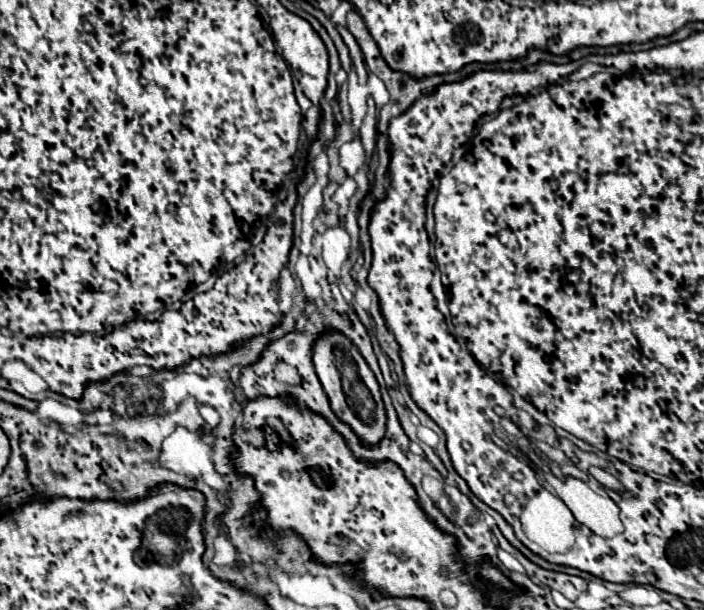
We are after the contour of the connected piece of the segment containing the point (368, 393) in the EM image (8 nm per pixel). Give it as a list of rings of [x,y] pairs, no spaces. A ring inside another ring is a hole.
[[[325,330],[313,344],[313,366],[329,396],[333,412],[347,422],[365,444],[377,444],[385,434],[385,408],[379,394],[379,384],[357,346],[341,332]]]

